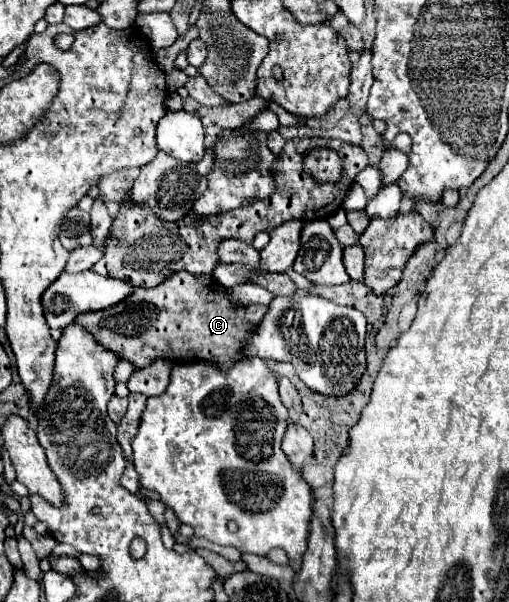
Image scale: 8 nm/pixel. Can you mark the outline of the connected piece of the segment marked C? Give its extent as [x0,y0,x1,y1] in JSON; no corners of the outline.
[76,271,266,369]

